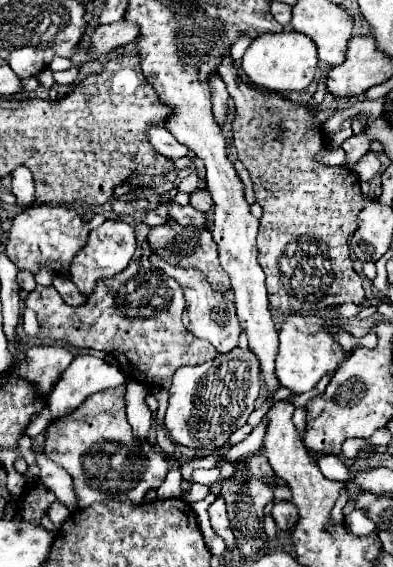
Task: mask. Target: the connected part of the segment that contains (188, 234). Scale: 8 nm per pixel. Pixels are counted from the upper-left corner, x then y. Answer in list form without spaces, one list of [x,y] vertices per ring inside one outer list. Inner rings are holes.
[[[171,220],[171,222],[163,224],[163,226],[151,228],[151,232],[149,232],[149,246],[151,246],[153,250],[157,250],[169,264],[193,266],[193,268],[201,270],[201,272],[209,278],[211,286],[213,286],[217,292],[225,294],[225,292],[231,290],[229,276],[223,272],[223,268],[221,268],[221,264],[219,264],[219,254],[217,254],[217,248],[215,248],[215,242],[213,242],[213,236],[211,236],[209,230],[199,230],[199,228],[195,228],[195,226],[183,228],[183,226],[179,226],[177,222]]]

